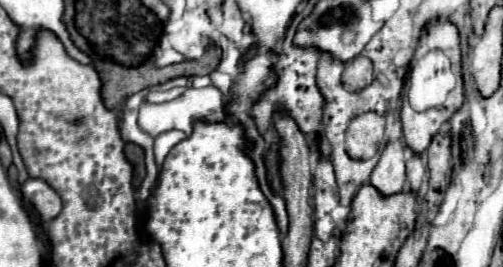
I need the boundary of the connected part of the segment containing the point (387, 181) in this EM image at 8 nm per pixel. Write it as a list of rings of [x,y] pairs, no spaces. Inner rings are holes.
[[[388,143],[376,169],[370,175],[370,185],[380,191],[380,195],[396,195],[404,189],[406,171],[404,171],[404,145]]]

